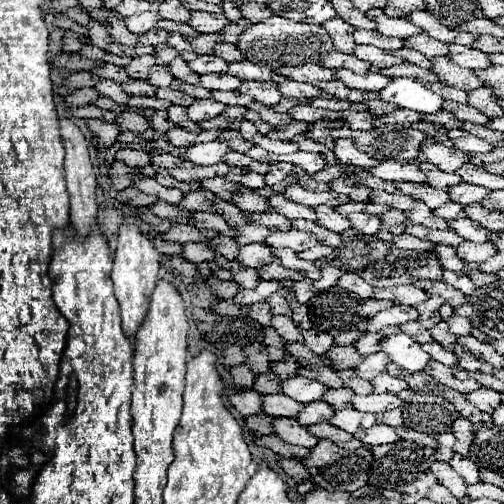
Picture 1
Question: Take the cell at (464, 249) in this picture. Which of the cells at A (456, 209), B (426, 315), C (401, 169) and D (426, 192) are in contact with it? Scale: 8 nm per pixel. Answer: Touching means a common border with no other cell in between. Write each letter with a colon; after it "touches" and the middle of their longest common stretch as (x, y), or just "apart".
A: apart
B: apart
C: apart
D: apart

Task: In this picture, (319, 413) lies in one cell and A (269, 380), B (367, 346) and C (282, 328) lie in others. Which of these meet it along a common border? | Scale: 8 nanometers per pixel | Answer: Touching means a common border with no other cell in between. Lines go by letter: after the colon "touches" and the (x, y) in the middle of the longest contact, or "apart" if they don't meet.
A: apart
B: apart
C: apart

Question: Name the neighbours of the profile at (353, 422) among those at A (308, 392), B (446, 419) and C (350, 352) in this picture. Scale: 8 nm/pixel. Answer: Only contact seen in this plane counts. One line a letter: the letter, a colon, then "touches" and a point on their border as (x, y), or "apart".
A: apart
B: apart
C: apart

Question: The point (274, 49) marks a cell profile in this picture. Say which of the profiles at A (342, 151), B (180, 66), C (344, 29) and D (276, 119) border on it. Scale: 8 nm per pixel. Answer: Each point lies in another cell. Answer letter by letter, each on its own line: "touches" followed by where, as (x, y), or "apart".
A: apart
B: apart
C: touches (329, 36)
D: apart

